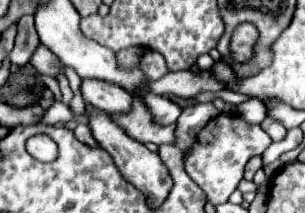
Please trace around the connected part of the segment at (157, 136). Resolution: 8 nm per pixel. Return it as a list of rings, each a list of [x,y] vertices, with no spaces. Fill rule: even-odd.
[[[133,98],[131,110],[123,112],[123,114],[109,114],[111,120],[121,126],[131,138],[135,138],[137,142],[153,142],[153,144],[175,144],[175,128],[177,124],[169,124],[169,126],[161,126],[153,120],[151,110],[147,108],[147,104],[141,104],[141,100]]]

